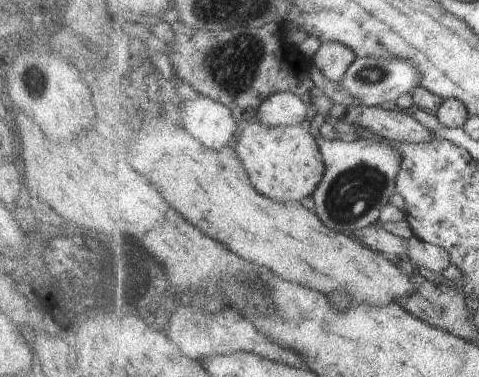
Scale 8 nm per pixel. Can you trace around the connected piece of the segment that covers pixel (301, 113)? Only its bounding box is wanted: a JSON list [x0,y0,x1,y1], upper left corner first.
[254,92,313,128]

